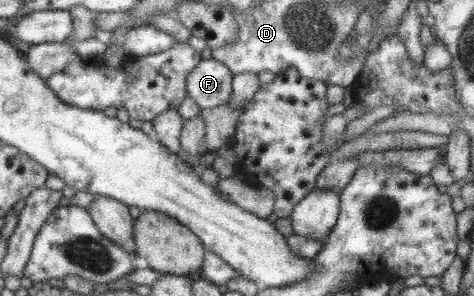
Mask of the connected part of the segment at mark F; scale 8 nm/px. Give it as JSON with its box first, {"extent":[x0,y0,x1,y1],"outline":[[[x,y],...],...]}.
{"extent":[185,59,231,109],"outline":[[[200,59],[198,64],[185,76],[185,89],[200,109],[224,104],[231,91],[230,74],[224,64],[214,60]]]}

